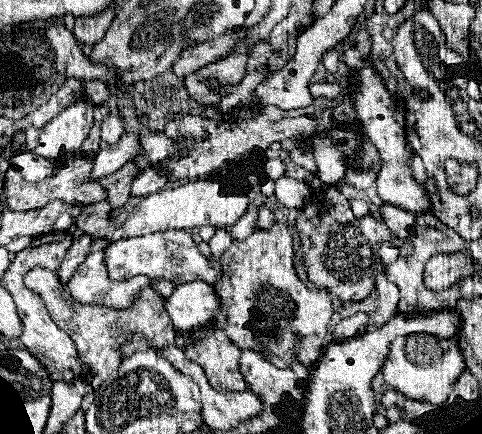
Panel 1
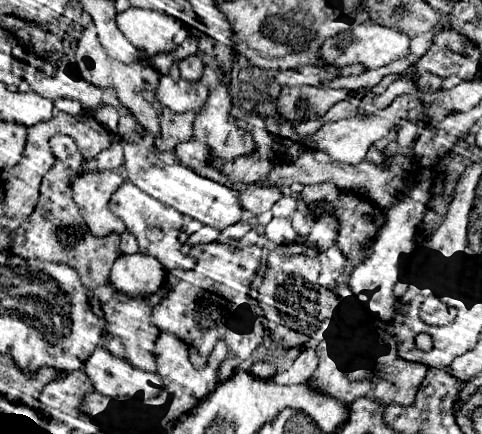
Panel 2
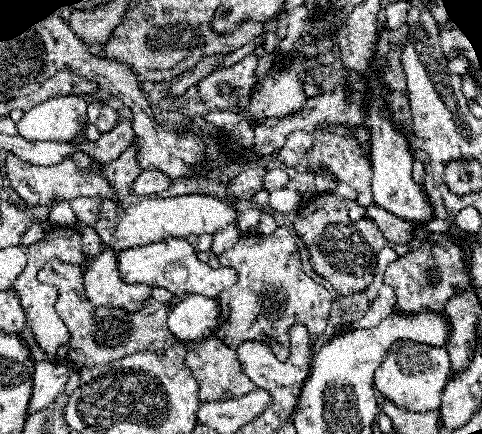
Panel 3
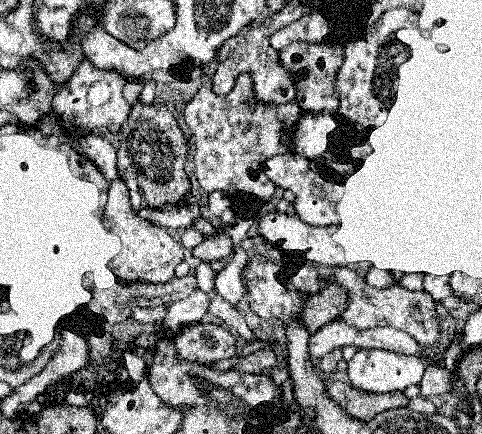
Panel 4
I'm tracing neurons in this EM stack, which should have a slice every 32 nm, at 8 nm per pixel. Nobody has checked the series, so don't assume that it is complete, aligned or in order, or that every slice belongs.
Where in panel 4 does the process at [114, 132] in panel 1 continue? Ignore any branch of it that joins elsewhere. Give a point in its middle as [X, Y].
[329, 363]

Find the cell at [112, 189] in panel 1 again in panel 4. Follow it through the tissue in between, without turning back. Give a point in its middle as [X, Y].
[323, 308]

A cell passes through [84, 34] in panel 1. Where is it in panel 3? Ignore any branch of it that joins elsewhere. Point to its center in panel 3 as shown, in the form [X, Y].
[93, 26]

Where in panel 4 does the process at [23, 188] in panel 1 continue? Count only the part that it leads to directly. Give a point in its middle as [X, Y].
[414, 313]

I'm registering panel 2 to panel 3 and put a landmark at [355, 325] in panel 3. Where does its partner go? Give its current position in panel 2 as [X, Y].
[271, 375]

